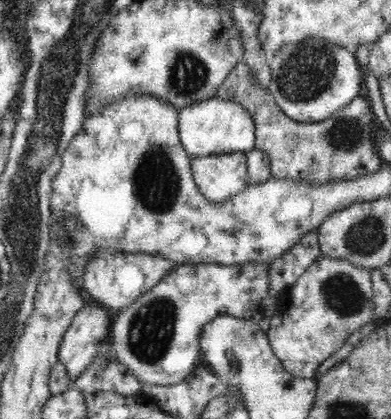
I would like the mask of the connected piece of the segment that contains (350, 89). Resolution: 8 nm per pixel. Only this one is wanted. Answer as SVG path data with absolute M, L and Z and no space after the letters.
M308 38L297 44L286 44L271 61L272 81L269 92L281 111L293 121L325 121L364 91L363 72L356 58L356 53L333 46L323 39Z

